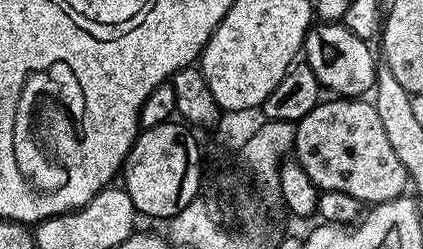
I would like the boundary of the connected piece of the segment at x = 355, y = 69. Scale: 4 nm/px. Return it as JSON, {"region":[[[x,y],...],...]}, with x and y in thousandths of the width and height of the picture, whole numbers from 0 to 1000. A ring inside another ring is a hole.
{"region":[[[738,96],[716,149],[714,225],[721,253],[749,301],[757,345],[773,357],[775,378],[801,398],[849,398],[875,378],[889,353],[891,229],[877,217],[872,185],[858,169],[861,153],[818,96],[766,100]],[[726,225],[726,229],[723,229]]]}

